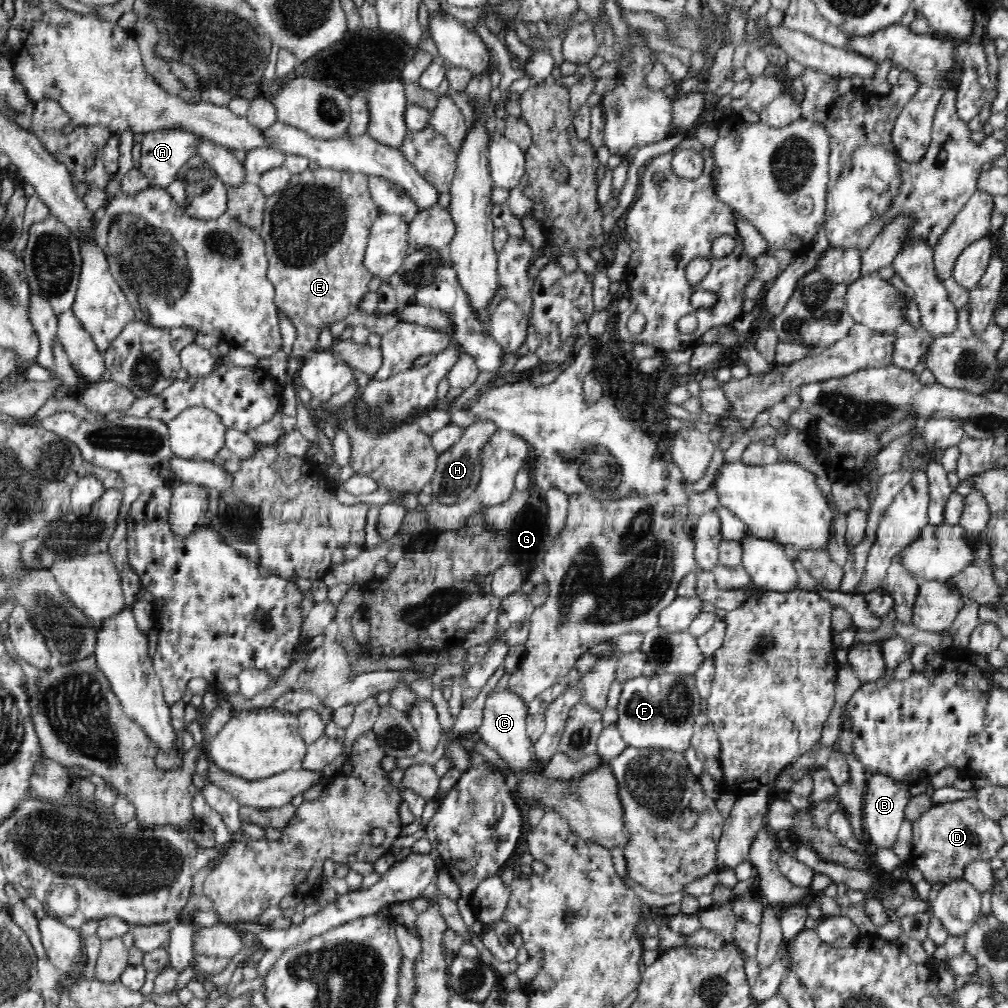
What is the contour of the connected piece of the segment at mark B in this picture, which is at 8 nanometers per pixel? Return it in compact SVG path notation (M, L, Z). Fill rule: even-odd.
M870 776L863 800L864 830L870 848L894 848L900 826L904 821L905 806L911 799L909 784L892 781L889 777Z

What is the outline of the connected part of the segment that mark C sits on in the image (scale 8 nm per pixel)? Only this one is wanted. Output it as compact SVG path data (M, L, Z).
M494 688L487 695L483 712L484 718L479 728L483 741L493 747L510 767L526 768L532 763L533 743L527 734L528 704L522 700L522 696L514 694L510 688L502 692L495 692Z

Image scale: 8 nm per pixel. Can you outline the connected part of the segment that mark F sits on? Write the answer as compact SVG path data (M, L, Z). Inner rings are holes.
M654 674L653 677L640 675L630 678L622 685L622 695L618 704L618 722L614 726L628 747L644 749L672 750L682 754L690 748L696 716L699 716L701 697L694 674L692 676Z

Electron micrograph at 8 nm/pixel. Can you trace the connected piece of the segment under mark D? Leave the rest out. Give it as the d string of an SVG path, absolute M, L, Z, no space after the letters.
M977 797L933 804L913 823L911 862L931 886L948 884L964 878L968 862L983 860L989 863L1006 843L1000 826L981 811Z

